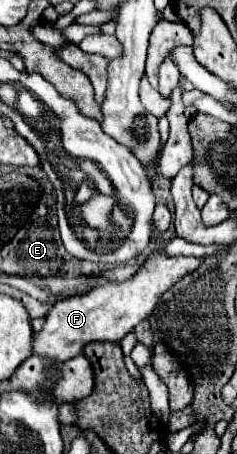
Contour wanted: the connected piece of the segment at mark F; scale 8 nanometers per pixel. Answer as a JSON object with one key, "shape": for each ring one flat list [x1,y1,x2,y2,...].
{"shape":[[151,253,129,281,109,283,107,287,97,287,87,295,57,301,49,309,43,329,33,337,33,355,63,363,75,355,81,355,85,345,91,341,121,341,135,329,135,325,151,315,159,295,163,295,171,283,177,283,185,273,197,269,199,265,201,261,197,257,165,257]]}

